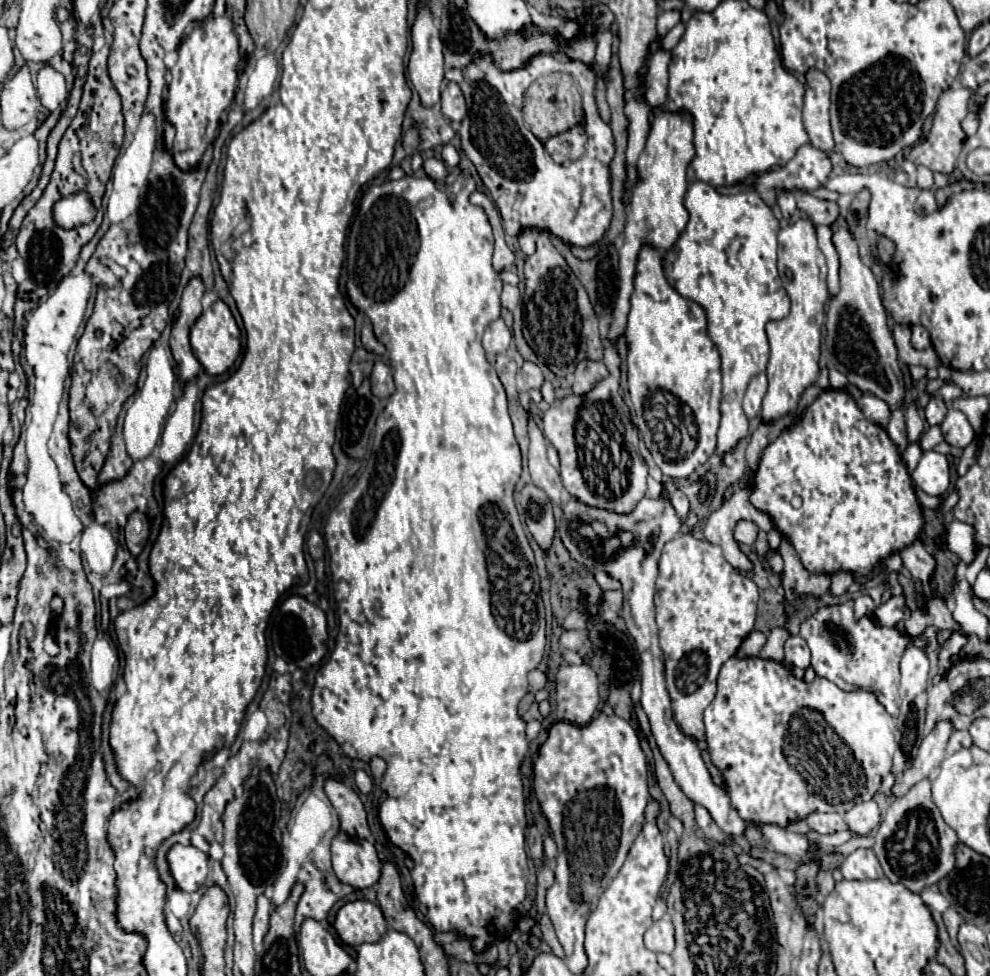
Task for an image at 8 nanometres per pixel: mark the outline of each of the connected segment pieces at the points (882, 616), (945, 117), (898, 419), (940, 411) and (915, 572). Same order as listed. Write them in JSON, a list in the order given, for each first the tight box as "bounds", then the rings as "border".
[{"bounds":[873,596,903,626],"border":[[[891,596],[885,604],[877,606],[873,612],[873,620],[877,626],[895,626],[899,620],[903,620],[903,596]]]},{"bounds":[909,88,971,174],"border":[[[949,88],[941,94],[941,98],[937,102],[933,128],[925,140],[921,140],[913,146],[913,150],[909,154],[911,162],[915,162],[917,166],[927,166],[931,172],[941,172],[941,174],[951,174],[957,168],[957,156],[967,138],[967,134],[961,128],[961,122],[967,116],[969,96],[971,96],[971,90],[965,90],[965,88]]]},{"bounds":[887,410,909,452],"border":[[[895,410],[893,412],[891,422],[887,425],[887,434],[895,442],[899,452],[905,452],[909,442],[907,442],[907,434],[905,434],[905,416],[903,416],[903,410]]]},{"bounds":[925,396,947,426],"border":[[[941,396],[931,398],[929,404],[927,404],[927,408],[925,408],[925,418],[927,418],[927,422],[929,422],[931,426],[937,426],[937,424],[943,422],[945,414],[947,414],[947,406],[945,406],[943,398],[941,398]]]},{"bounds":[901,540,935,584],"border":[[[915,540],[911,546],[901,550],[901,558],[905,564],[905,570],[913,576],[913,580],[919,580],[927,584],[935,572],[935,558],[925,550],[921,540]]]}]

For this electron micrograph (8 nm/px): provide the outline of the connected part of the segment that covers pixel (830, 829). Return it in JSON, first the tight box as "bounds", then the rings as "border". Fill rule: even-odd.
{"bounds":[805,812,849,834],"border":[[[813,812],[805,818],[805,822],[809,824],[811,830],[819,832],[819,834],[833,834],[839,830],[849,830],[849,826],[845,826],[845,820],[841,814],[821,814],[821,812]]]}

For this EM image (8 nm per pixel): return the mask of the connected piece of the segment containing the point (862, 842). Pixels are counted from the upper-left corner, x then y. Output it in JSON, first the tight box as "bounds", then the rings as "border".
{"bounds":[833,834,873,856],"border":[[[853,834],[853,838],[851,838],[847,844],[839,846],[839,848],[833,848],[833,850],[839,852],[839,854],[843,854],[843,856],[847,856],[847,854],[851,854],[851,852],[857,850],[857,848],[873,848],[873,836],[871,836],[871,834],[869,834],[869,836]]]}

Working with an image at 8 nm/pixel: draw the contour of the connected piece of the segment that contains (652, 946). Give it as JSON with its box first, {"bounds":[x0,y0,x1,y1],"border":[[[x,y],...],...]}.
{"bounds":[645,918,675,954],"border":[[[669,918],[657,920],[647,932],[645,932],[645,946],[651,952],[663,952],[671,954],[675,948],[675,938],[673,938],[673,924]]]}

